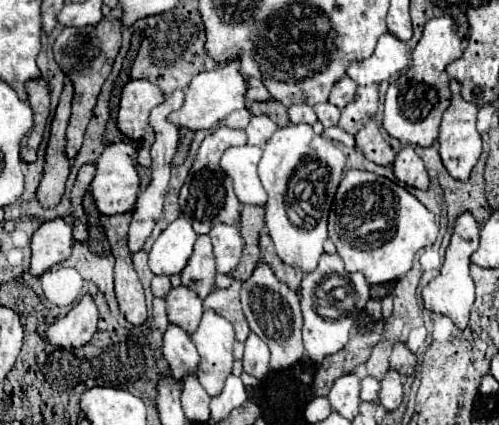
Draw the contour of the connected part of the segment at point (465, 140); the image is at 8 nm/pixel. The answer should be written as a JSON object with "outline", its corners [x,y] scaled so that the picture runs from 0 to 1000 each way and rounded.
{"outline":[[[902,191],[902,214],[906,214],[906,238],[902,252],[890,266],[886,294],[882,294],[882,369],[890,393],[898,398],[898,407],[922,426],[938,426],[946,393],[954,388],[962,360],[966,360],[966,327],[962,313],[954,308],[954,266],[958,252],[950,242],[938,242],[926,233],[922,224],[922,195],[918,191]]]}

